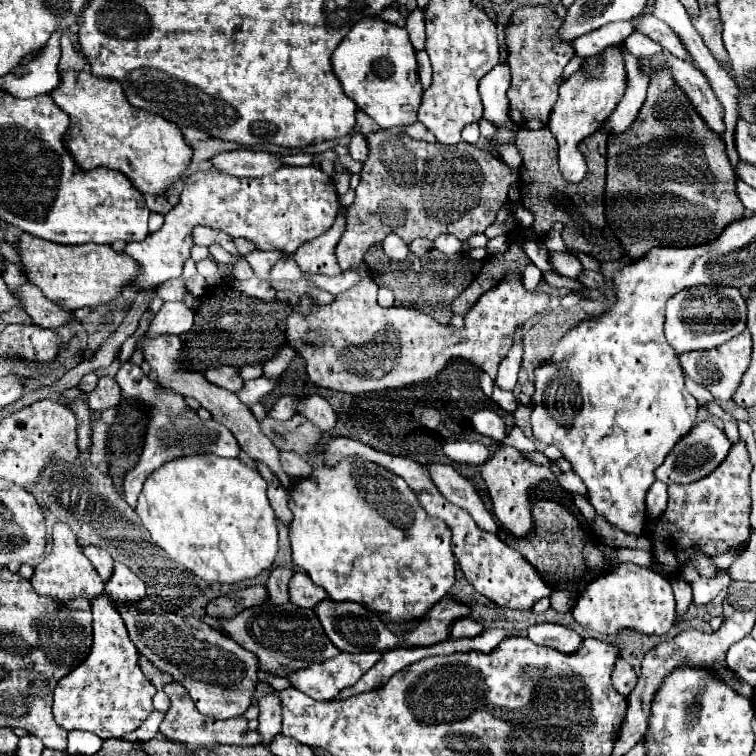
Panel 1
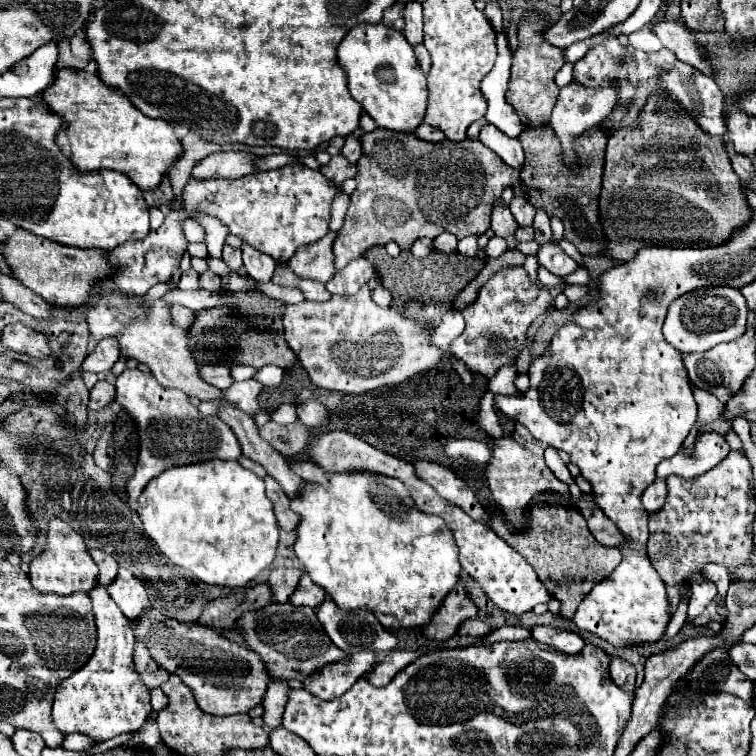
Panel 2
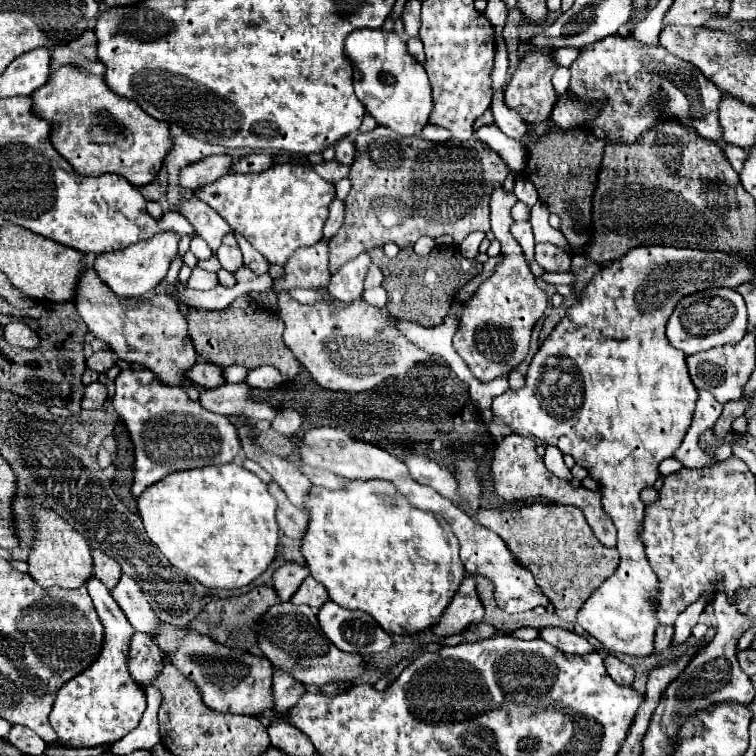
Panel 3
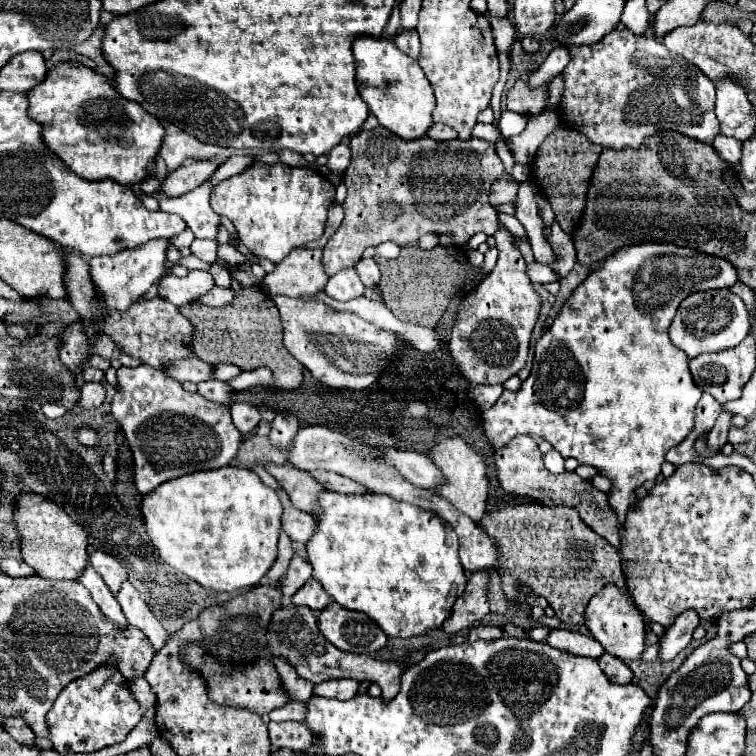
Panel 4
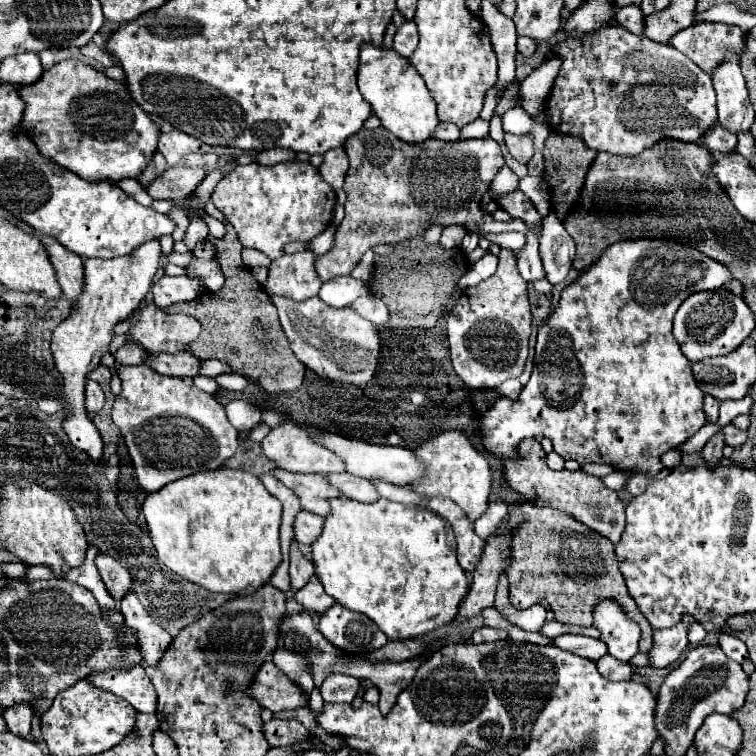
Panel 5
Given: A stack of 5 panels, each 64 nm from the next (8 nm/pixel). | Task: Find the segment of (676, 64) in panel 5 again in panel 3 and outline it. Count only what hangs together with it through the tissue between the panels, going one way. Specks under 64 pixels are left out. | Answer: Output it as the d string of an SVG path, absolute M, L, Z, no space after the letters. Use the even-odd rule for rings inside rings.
M620 34L608 36L596 44L590 44L588 48L580 48L578 58L570 66L570 96L592 104L602 100L602 108L596 116L596 120L590 120L588 124L582 124L582 128L588 128L596 138L602 138L612 144L632 144L638 140L638 136L650 128L654 128L658 122L678 118L678 122L686 124L686 128L692 128L698 136L706 140L720 140L722 138L722 128L718 122L718 114L706 112L706 82L696 82L696 68L676 56L672 56L664 46L648 46L640 44L632 34L626 38Z

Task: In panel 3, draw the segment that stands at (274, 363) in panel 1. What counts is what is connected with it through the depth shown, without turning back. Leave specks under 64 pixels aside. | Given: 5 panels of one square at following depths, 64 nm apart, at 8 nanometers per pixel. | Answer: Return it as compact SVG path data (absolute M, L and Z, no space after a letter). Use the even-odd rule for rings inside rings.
M254 368L246 374L244 384L250 388L276 388L282 384L282 378L276 368Z

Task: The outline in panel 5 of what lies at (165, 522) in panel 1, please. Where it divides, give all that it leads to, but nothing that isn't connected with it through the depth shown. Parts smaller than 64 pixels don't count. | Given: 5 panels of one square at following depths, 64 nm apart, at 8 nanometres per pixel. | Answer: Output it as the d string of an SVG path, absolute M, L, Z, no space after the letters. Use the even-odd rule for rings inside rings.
M218 468L212 472L198 472L196 476L186 476L166 484L156 494L148 494L142 512L146 516L148 532L154 542L154 548L174 574L190 580L210 592L224 594L250 594L256 588L264 586L278 564L282 562L280 552L280 518L282 504L274 498L260 478L244 470L226 470Z

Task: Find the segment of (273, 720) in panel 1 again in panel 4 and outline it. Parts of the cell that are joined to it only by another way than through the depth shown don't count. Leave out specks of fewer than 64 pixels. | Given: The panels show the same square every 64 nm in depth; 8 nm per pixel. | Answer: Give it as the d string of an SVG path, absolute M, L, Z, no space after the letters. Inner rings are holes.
M276 656L276 658L272 658L272 662L274 662L274 666L276 666L276 670L278 670L280 678L282 678L282 686L288 692L288 696L292 700L304 700L306 702L312 696L314 684L304 680L304 678L300 678L296 674L296 668L292 668L284 658Z

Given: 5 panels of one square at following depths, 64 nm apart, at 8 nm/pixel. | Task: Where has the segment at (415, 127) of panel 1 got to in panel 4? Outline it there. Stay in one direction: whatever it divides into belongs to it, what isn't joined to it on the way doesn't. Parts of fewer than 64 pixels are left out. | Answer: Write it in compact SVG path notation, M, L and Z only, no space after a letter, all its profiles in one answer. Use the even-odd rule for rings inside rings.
M434 124L434 126L430 128L428 136L430 136L430 138L436 138L436 140L454 140L454 138L458 138L456 130L450 128L450 126L446 126L446 124Z

